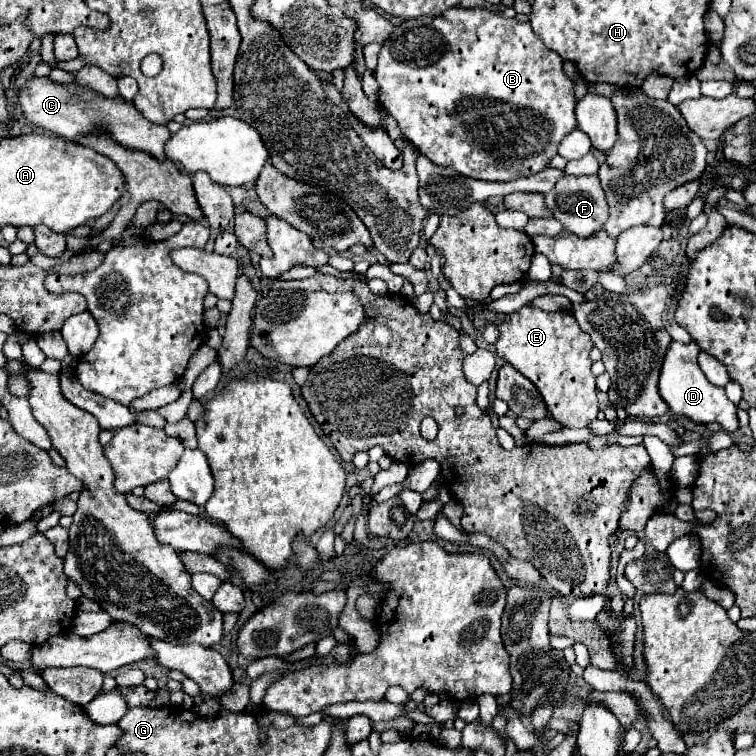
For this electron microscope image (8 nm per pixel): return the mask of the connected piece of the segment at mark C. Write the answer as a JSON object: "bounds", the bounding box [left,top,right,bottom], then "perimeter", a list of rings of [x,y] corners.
{"bounds":[20,77,170,159],"perimeter":[[[32,77],[26,81],[26,85],[20,89],[20,105],[26,115],[26,119],[42,129],[48,129],[64,139],[74,141],[78,135],[90,133],[90,131],[106,131],[110,133],[118,143],[130,149],[142,149],[156,159],[166,159],[164,155],[164,143],[170,139],[170,131],[166,125],[156,125],[142,117],[142,113],[128,101],[122,99],[108,99],[96,91],[78,87],[76,83],[58,85],[52,83],[48,77]]]}

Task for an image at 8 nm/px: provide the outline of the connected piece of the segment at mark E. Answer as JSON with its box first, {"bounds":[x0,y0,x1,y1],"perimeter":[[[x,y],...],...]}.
{"bounds":[496,305,600,427],"perimeter":[[[524,305],[522,309],[510,313],[508,321],[496,327],[500,331],[500,339],[496,343],[498,355],[504,361],[512,363],[524,377],[528,377],[536,385],[550,417],[564,427],[588,427],[600,411],[596,397],[598,391],[594,375],[590,371],[590,349],[594,343],[584,331],[580,331],[580,325],[572,317],[572,313],[548,313]]]}

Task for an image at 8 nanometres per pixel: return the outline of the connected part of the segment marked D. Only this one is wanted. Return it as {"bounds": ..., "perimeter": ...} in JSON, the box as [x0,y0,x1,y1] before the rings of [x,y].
{"bounds":[658,341,738,433],"perimeter":[[[672,341],[668,355],[664,357],[662,369],[660,369],[660,379],[658,379],[658,391],[660,397],[666,401],[666,405],[670,407],[672,413],[682,415],[692,419],[694,423],[718,423],[722,425],[724,431],[734,433],[738,431],[738,417],[736,417],[736,405],[726,397],[722,387],[712,385],[706,375],[702,373],[702,369],[698,367],[698,357],[700,347],[696,345],[696,341],[692,341],[690,345]]]}

